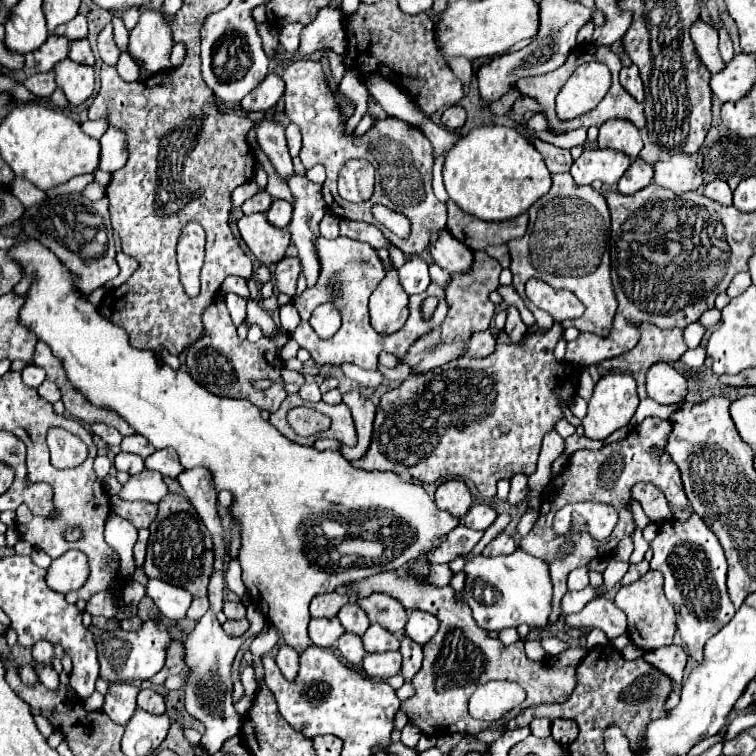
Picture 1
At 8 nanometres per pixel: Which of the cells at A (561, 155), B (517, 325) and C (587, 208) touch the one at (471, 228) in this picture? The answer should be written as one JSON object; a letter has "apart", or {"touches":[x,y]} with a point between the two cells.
{"A":"apart","B":"apart","C":{"touches":[524,232]}}

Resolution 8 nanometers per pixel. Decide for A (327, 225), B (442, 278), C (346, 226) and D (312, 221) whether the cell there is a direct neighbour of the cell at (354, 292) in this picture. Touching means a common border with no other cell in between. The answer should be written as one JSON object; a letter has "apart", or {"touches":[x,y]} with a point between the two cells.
{"A":{"touches":[328,238]},"B":{"touches":[438,285]},"C":{"touches":[359,241]},"D":{"touches":[318,261]}}

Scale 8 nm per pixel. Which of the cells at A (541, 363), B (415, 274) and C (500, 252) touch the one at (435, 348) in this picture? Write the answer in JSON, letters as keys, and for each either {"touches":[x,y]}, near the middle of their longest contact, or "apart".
{"A":{"touches":[439,365]},"B":"apart","C":{"touches":[493,257]}}

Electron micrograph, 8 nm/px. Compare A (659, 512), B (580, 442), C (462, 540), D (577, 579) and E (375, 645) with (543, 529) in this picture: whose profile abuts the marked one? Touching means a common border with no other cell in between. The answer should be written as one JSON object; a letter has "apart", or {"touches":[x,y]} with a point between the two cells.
{"A":{"touches":[654,485]},"B":{"touches":[586,448]},"C":"apart","D":{"touches":[569,573]},"E":"apart"}

